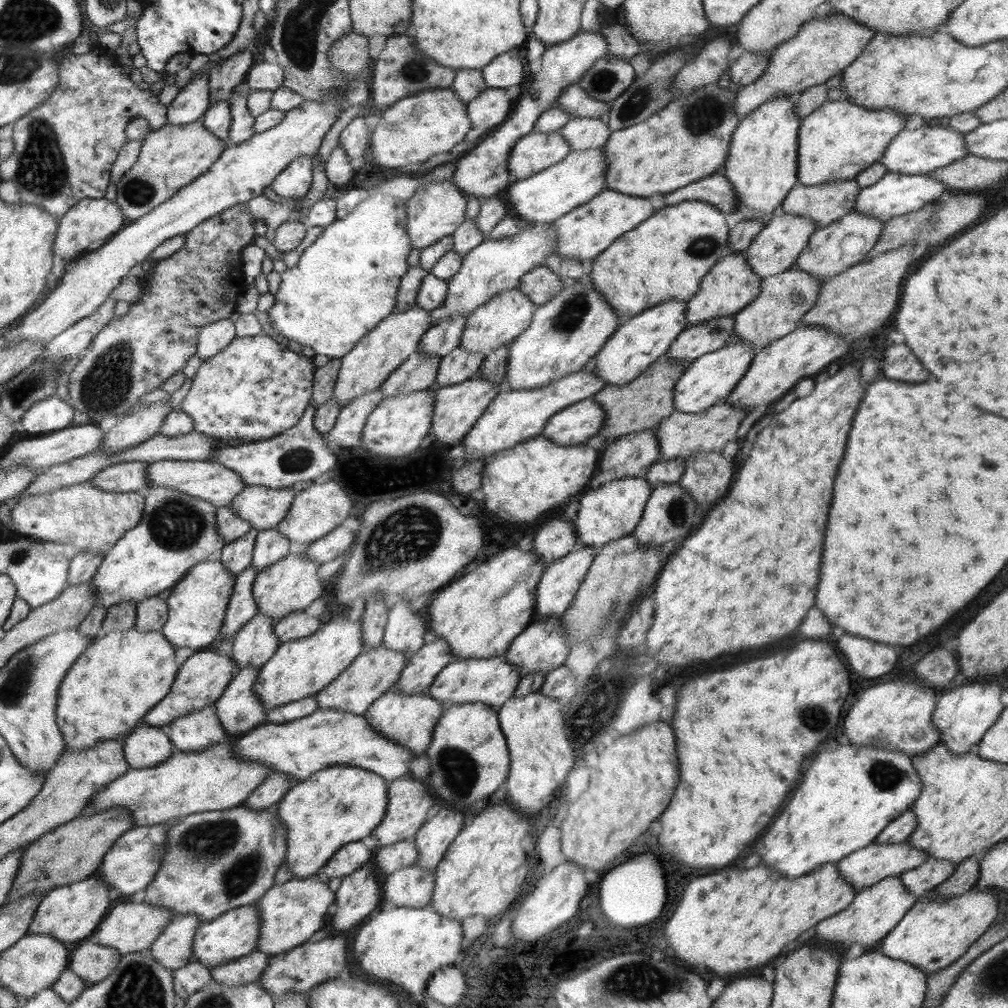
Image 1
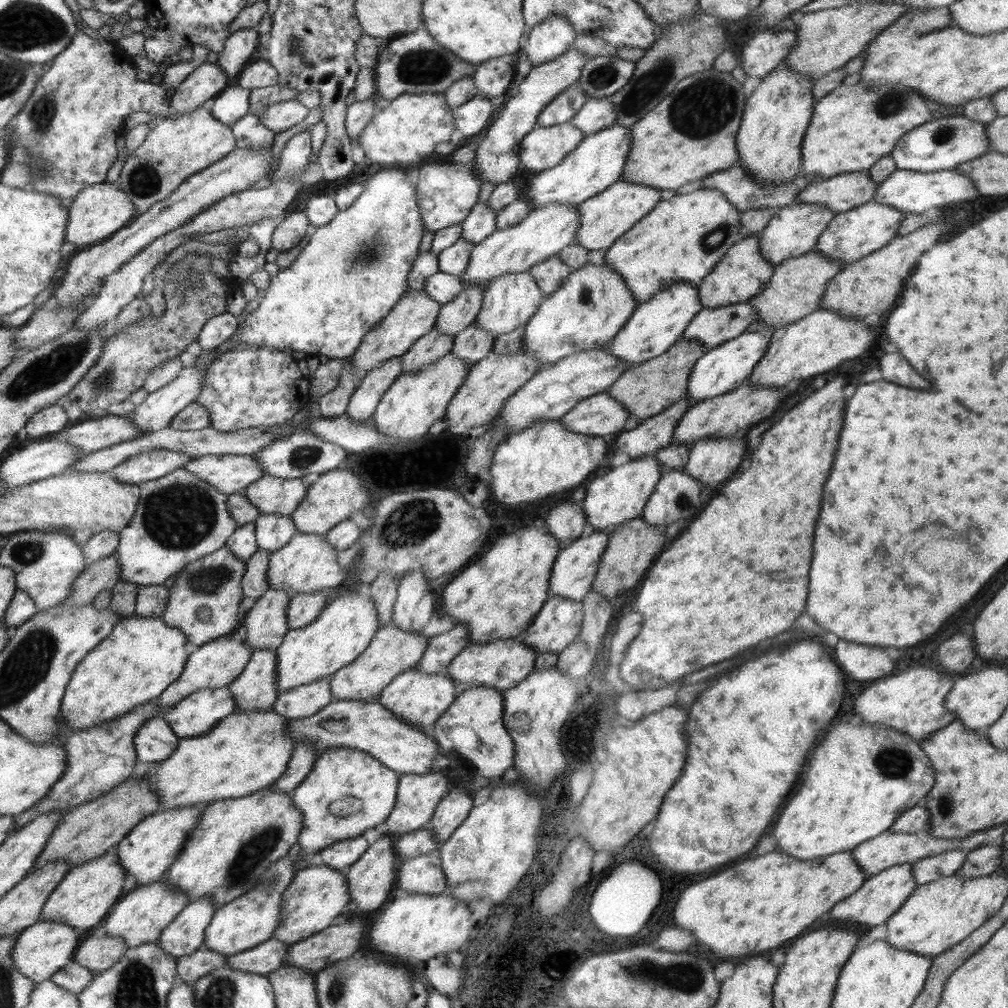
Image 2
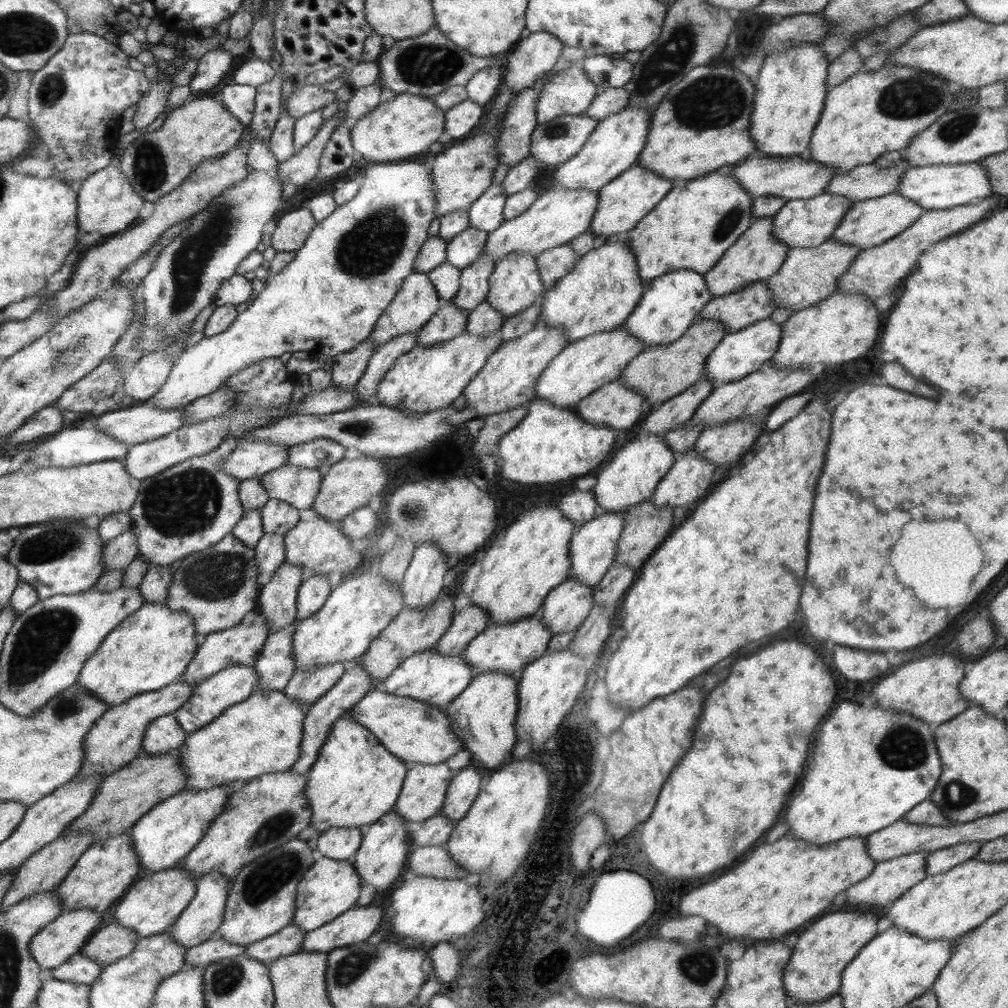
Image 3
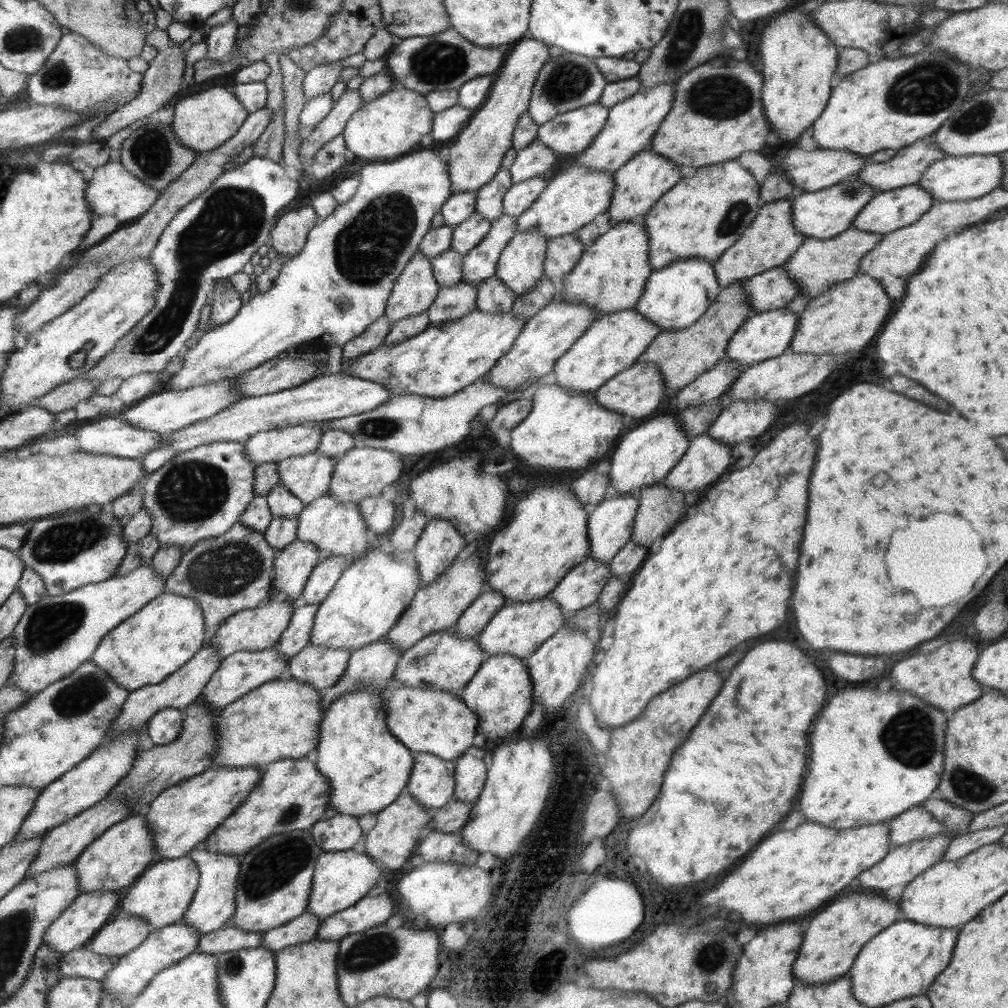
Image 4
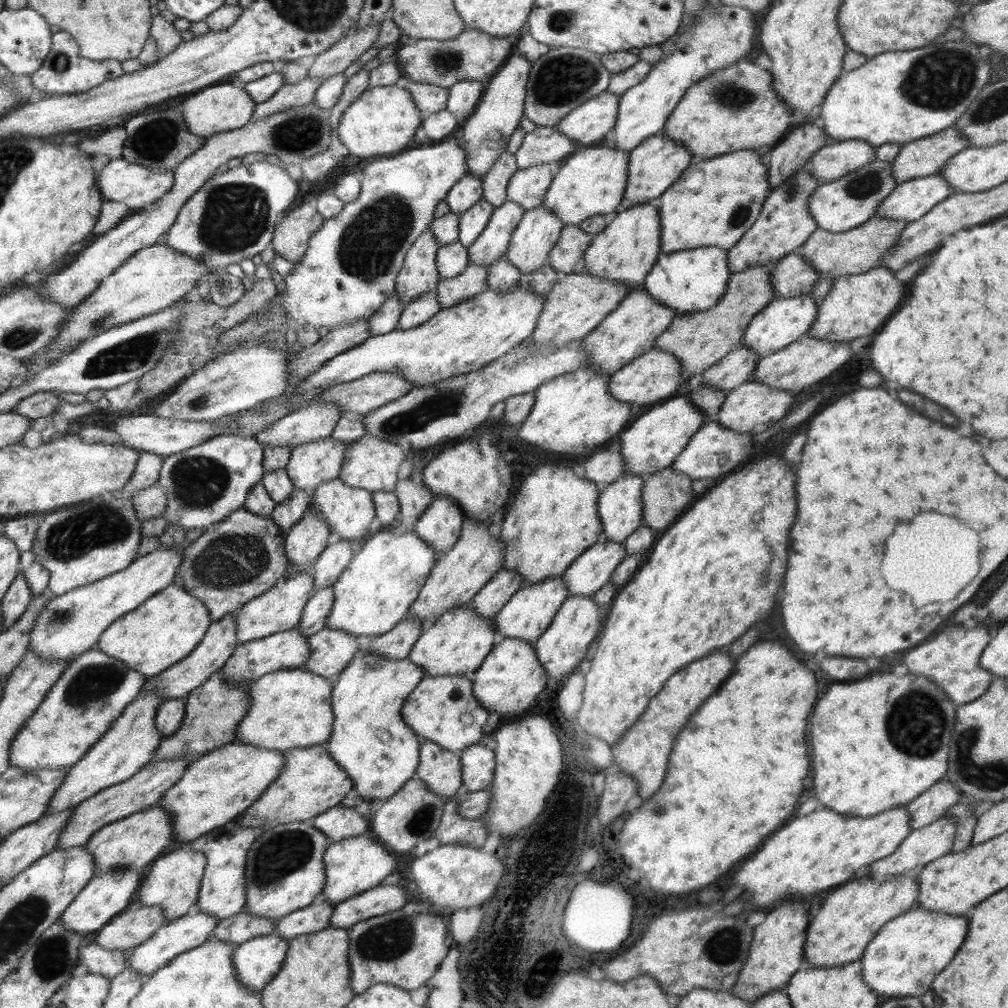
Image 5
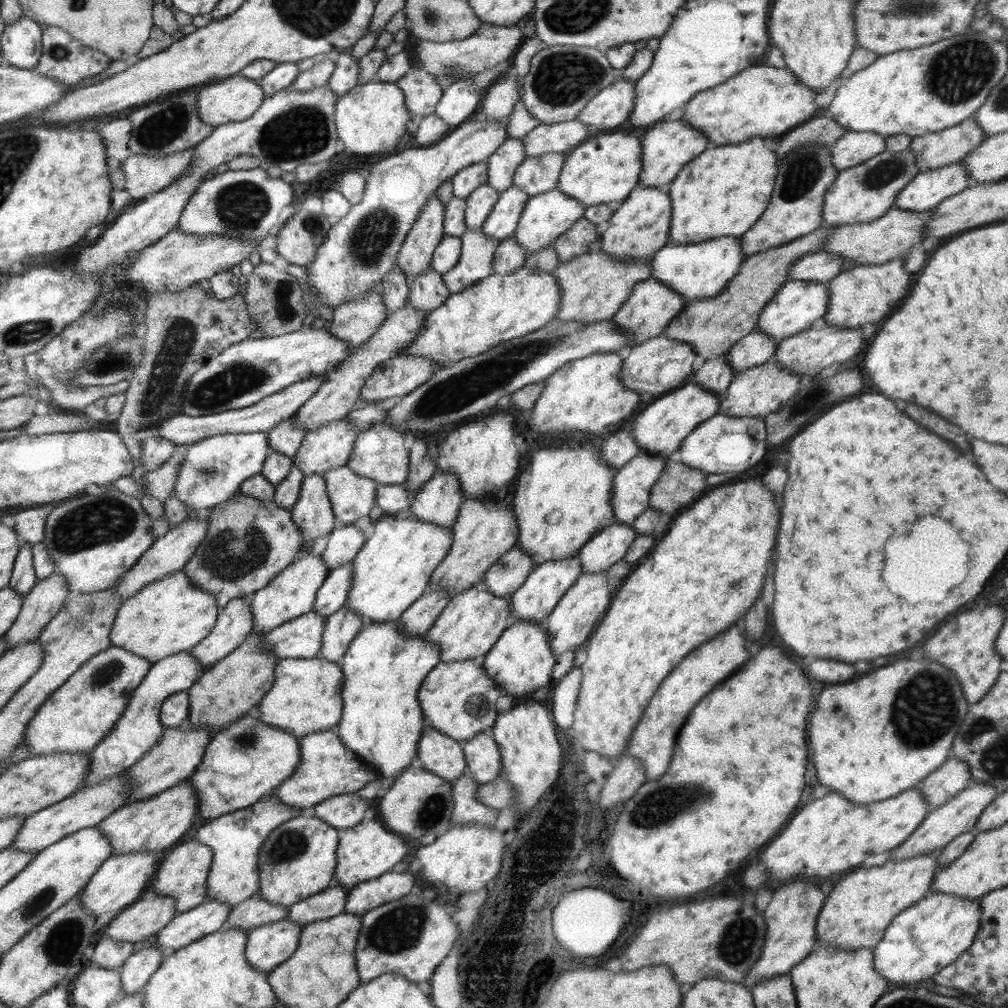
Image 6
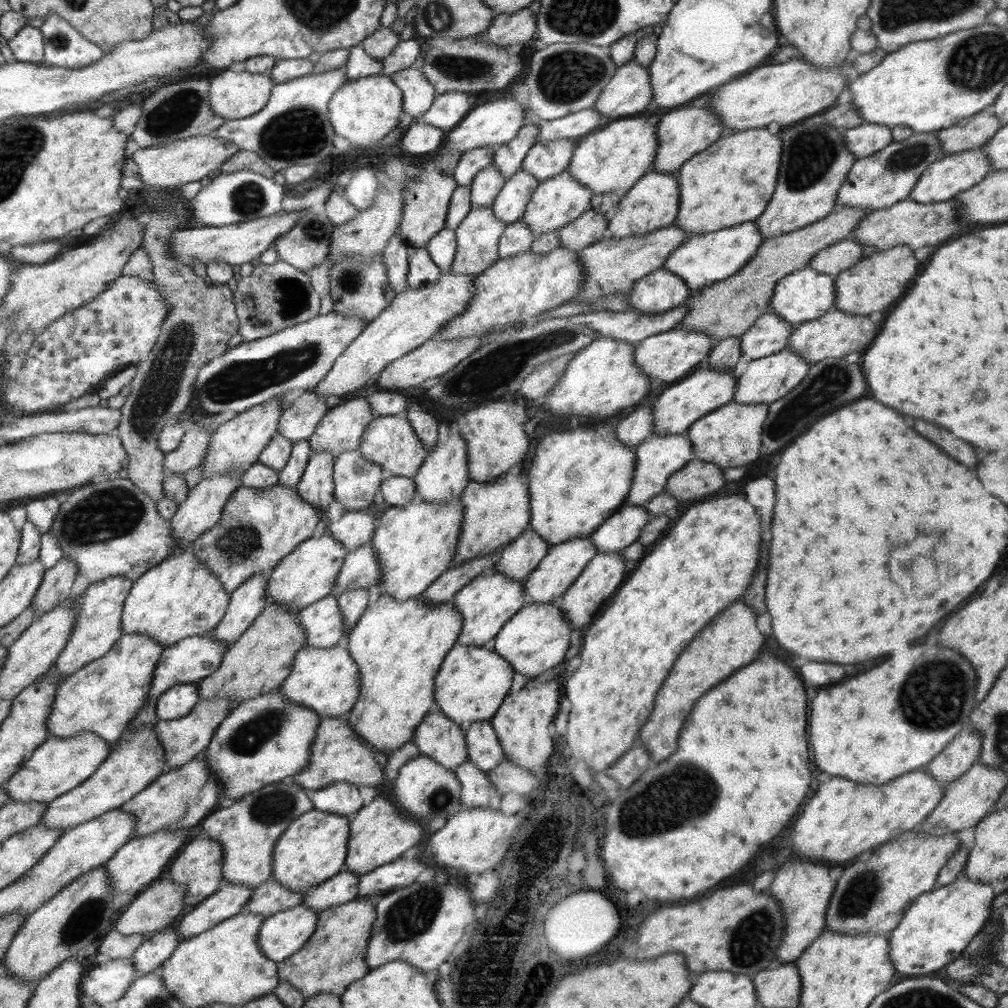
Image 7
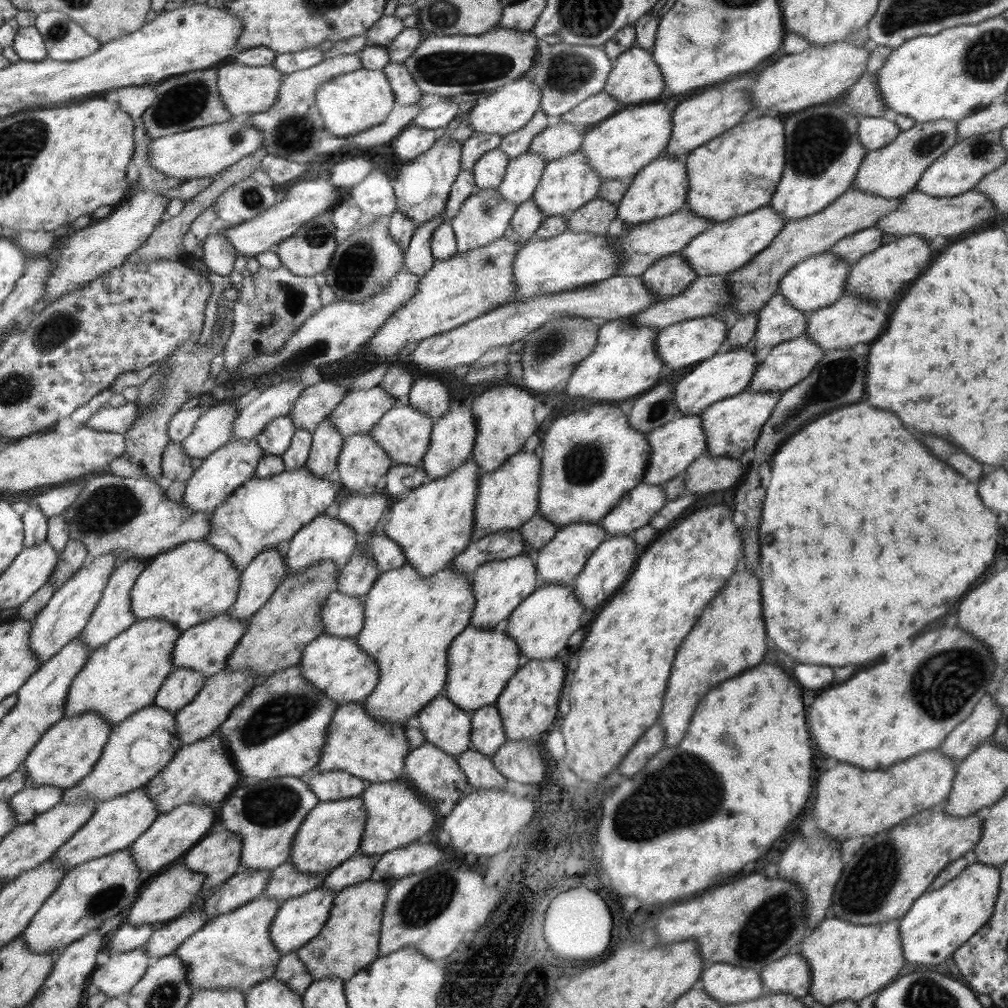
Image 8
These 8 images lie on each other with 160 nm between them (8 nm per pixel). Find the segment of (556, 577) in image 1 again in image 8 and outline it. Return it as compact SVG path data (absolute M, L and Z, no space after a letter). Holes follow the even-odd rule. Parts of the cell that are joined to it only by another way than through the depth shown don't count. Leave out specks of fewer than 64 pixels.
M689 414L667 422L647 433L652 452L643 476L643 482L652 486L663 485L673 478L683 476L685 470L702 454L706 454L706 435L700 414Z

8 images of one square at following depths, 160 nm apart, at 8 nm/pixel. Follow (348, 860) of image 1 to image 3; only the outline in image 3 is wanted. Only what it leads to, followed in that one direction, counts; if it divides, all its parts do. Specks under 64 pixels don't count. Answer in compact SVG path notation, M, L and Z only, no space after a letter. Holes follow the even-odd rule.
M331 826L320 833L317 855L332 860L350 860L359 850L362 837L359 828Z

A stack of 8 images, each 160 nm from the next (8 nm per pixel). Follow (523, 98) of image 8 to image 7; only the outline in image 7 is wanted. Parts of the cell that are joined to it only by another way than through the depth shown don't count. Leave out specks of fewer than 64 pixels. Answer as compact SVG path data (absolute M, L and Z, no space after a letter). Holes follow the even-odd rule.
M515 97L498 99L474 106L454 129L446 132L442 148L456 150L464 154L470 150L500 146L506 142L511 142L520 128L524 126L525 110L528 109L524 104L524 102L517 101Z

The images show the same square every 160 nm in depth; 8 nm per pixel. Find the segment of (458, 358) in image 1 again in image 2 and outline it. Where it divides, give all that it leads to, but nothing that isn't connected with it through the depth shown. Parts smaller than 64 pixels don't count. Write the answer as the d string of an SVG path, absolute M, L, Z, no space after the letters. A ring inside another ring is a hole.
M477 322L469 324L460 334L453 338L451 352L467 364L476 364L488 356L493 350L496 337L487 330L477 326Z

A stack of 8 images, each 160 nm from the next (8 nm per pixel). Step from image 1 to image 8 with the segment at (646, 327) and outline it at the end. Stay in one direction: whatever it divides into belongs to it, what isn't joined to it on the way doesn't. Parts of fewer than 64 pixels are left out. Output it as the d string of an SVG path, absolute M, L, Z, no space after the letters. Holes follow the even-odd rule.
M769 205L763 206L751 213L712 224L708 230L697 234L679 253L690 263L698 277L733 273L762 252L785 224L786 220L781 214Z

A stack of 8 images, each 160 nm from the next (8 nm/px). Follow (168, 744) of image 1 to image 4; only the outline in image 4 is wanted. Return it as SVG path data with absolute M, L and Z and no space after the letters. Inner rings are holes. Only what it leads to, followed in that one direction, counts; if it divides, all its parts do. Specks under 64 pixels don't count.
M162 709L147 722L148 735L154 745L166 745L178 739L183 727L184 710Z

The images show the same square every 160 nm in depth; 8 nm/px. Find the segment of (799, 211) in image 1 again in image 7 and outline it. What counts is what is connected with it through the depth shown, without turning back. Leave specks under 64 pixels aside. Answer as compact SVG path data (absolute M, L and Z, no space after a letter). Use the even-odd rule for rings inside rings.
M986 110L980 111L948 129L938 131L942 153L949 156L964 150L980 149L1000 128L1002 123L996 116Z

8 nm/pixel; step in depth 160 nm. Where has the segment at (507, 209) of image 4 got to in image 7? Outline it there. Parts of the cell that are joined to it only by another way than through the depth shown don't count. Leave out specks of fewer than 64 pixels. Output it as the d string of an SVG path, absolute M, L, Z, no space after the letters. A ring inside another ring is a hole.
M568 139L538 141L530 148L521 168L527 170L539 183L560 174L572 160L577 142Z

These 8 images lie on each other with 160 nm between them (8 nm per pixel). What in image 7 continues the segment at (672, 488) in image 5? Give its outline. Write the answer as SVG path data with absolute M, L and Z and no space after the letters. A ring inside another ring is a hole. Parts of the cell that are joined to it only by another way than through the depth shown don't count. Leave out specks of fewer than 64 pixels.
M692 458L680 470L670 474L664 489L679 502L698 501L704 494L722 488L726 482L723 469L718 465Z

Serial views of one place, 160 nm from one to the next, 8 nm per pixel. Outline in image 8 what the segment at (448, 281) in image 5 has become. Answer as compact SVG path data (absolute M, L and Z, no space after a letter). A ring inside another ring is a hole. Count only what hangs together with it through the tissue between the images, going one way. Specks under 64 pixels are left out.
M498 188L476 190L464 201L458 214L450 220L450 226L457 240L457 252L468 252L481 246L488 246L497 238L502 237L516 209L516 204L502 198L502 195L498 193Z

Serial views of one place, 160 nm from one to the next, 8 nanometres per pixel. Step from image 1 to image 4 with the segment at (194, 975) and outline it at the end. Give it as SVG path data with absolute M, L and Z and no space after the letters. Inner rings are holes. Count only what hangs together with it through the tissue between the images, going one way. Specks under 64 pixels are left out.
M227 924L218 930L200 936L197 946L198 953L216 954L226 953L243 948L261 946L262 932L242 930Z

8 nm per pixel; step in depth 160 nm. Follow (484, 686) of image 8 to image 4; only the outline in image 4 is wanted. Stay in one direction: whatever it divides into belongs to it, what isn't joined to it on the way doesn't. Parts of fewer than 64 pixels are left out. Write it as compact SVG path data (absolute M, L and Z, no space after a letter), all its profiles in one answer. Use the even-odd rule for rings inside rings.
M394 684L385 690L384 699L390 734L411 752L435 754L444 760L456 761L473 746L479 718L464 704L460 692Z

